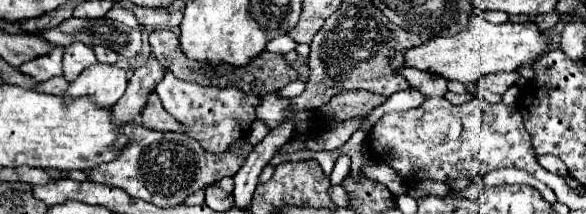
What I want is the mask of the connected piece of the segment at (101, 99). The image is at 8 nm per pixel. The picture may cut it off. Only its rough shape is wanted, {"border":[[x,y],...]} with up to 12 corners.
{"border":[[97,62],[69,84],[67,98],[89,96],[111,108],[127,88],[125,70]]}

